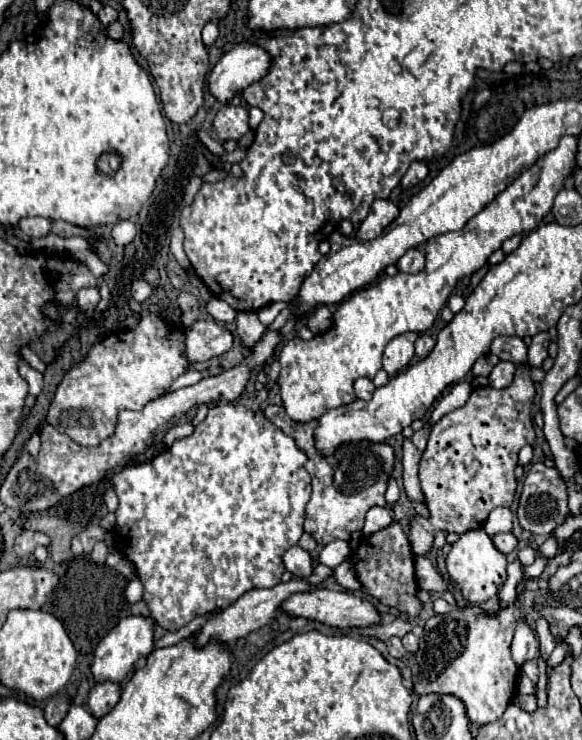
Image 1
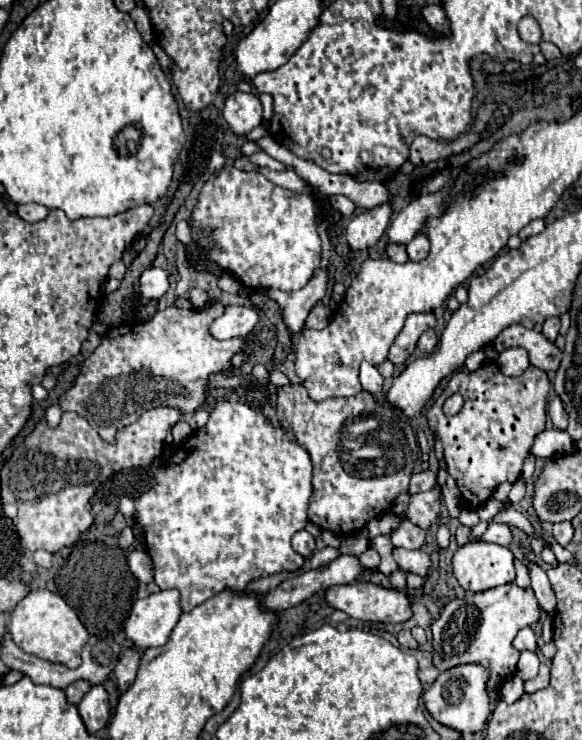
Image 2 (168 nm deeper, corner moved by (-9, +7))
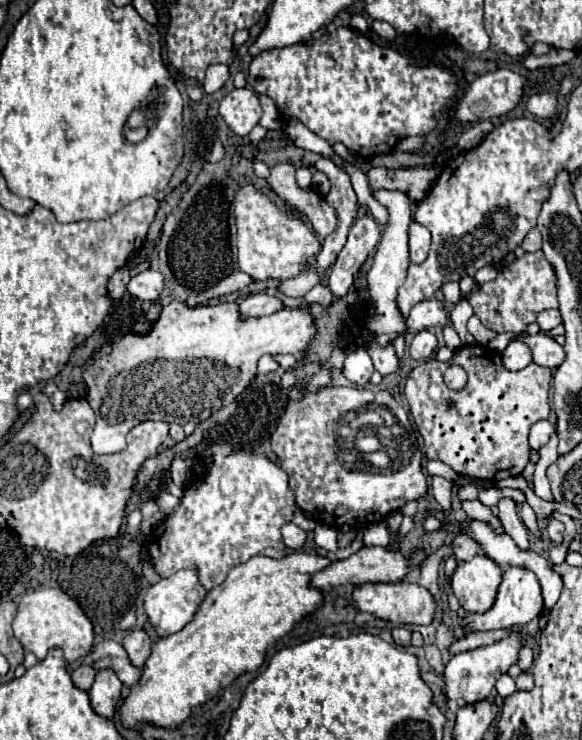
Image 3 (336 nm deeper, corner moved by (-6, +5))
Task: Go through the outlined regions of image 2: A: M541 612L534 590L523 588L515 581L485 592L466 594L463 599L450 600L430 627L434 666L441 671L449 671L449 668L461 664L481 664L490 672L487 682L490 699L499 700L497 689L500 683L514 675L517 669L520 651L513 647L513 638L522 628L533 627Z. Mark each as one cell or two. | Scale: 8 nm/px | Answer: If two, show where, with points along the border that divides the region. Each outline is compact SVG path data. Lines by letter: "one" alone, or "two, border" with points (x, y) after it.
A: one

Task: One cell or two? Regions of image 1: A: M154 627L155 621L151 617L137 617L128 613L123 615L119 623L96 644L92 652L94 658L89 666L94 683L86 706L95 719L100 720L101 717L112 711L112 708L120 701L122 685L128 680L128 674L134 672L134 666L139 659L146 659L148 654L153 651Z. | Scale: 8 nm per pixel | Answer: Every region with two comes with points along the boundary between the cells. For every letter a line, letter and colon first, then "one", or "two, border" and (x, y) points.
A: two, border (94, 683), (110, 681), (121, 685)

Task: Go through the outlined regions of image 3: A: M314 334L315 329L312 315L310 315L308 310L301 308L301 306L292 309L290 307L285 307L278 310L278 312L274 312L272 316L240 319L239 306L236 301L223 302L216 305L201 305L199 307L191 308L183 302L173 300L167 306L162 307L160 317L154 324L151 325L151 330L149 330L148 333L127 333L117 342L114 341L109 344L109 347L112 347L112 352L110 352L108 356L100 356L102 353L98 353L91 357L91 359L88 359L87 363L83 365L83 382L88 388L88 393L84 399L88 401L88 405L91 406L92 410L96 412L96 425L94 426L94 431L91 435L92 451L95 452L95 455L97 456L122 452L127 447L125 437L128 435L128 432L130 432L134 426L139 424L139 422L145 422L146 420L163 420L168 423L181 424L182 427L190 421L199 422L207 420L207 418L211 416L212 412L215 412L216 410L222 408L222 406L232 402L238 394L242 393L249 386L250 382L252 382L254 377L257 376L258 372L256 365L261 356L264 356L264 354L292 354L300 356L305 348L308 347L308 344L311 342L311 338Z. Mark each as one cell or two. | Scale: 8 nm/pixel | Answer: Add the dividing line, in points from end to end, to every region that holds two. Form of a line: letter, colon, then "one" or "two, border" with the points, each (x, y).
A: one

